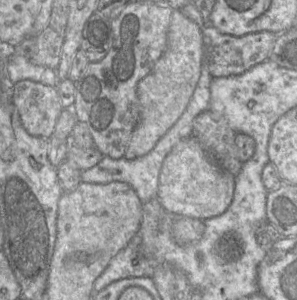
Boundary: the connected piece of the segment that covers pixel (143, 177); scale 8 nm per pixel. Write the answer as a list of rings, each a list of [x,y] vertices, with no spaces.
[[[203,59],[200,79],[196,85],[189,104],[187,105],[179,120],[157,142],[155,147],[146,155],[132,160],[128,160],[125,157],[120,159],[112,159],[110,157],[104,156],[104,158],[98,164],[88,170],[82,171],[81,182],[93,184],[108,184],[111,182],[127,183],[134,189],[142,204],[157,197],[159,175],[165,157],[182,139],[192,135],[192,125],[194,119],[201,112],[209,110],[211,80],[212,76],[209,73],[207,63]]]

